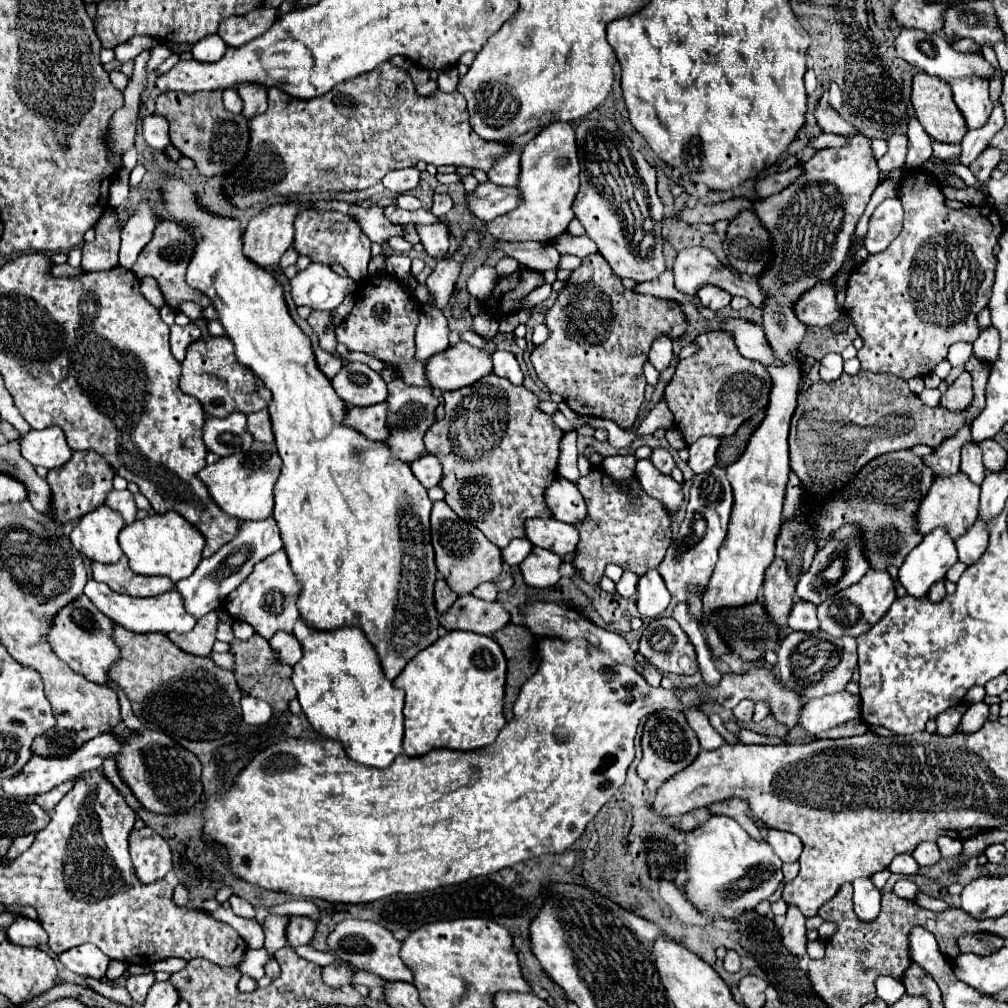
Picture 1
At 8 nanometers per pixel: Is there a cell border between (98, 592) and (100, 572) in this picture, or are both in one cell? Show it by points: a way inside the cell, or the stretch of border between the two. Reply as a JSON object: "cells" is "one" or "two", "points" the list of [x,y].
{"cells":"two","points":[[92,577],[95,581],[106,583],[113,591],[130,595],[131,597],[155,597],[155,595],[162,595],[175,588]]}

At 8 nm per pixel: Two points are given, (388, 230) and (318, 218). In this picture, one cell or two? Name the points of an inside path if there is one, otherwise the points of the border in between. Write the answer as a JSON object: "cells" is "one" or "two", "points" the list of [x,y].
{"cells":"two","points":[[314,205],[323,209],[333,208],[335,211],[356,218],[361,229],[369,236],[372,244]]}

